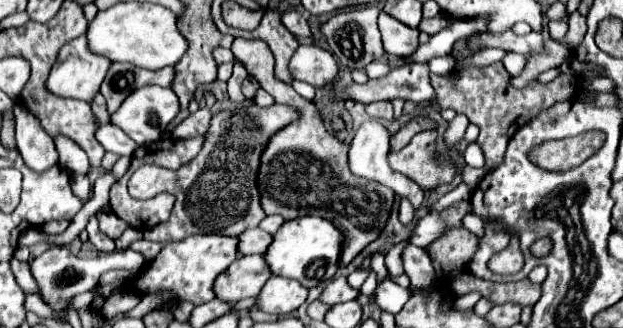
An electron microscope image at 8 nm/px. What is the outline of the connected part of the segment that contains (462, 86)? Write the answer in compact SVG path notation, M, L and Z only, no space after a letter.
M496 61L486 67L464 67L456 75L430 75L430 83L438 95L438 105L442 109L454 109L456 113L464 113L470 123L480 127L480 147L484 147L486 155L486 173L494 171L504 163L506 145L524 123L528 123L544 109L576 95L576 79L572 75L558 75L546 85L530 81L530 85L522 89L512 87L510 79L512 77L504 69L502 61Z

